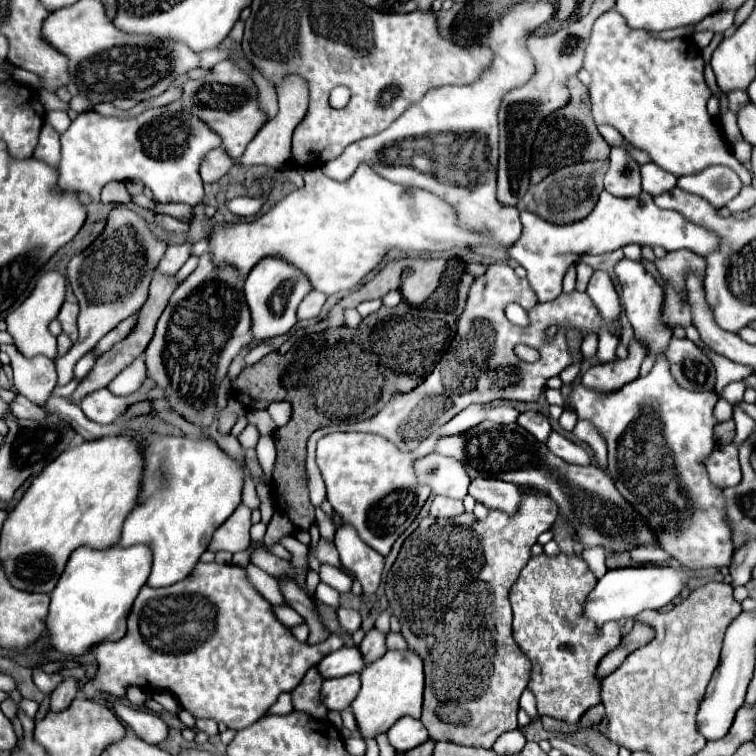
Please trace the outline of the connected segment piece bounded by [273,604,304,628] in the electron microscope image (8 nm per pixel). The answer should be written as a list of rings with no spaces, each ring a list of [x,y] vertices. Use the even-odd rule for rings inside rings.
[[[288,605],[273,607],[277,619],[285,626],[292,628],[304,622],[303,618]]]

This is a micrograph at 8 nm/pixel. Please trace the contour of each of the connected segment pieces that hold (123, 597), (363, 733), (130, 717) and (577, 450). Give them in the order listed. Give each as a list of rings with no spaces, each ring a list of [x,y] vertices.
[[[77,548],[57,586],[53,588],[49,612],[45,618],[45,636],[57,652],[65,656],[85,656],[103,642],[115,642],[125,636],[125,622],[135,596],[149,576],[149,548],[91,550]]]
[[[389,650],[383,658],[369,664],[361,672],[361,690],[357,698],[351,702],[351,710],[357,720],[357,732],[361,738],[377,738],[387,732],[399,718],[421,716],[423,702],[423,664],[421,658],[411,652],[395,652]]]
[[[115,702],[115,714],[139,736],[143,738],[145,742],[149,744],[161,744],[167,734],[169,734],[169,728],[167,724],[153,712],[145,712],[145,710],[137,710],[137,708],[131,708],[131,706],[125,706],[121,702]]]
[[[553,432],[553,436],[549,436],[549,440],[547,440],[545,444],[549,446],[549,450],[551,450],[553,454],[557,454],[557,456],[563,458],[563,460],[567,460],[569,464],[579,464],[579,466],[589,466],[589,464],[593,464],[591,454],[589,454],[583,446],[571,442],[569,438],[565,438],[565,436],[557,434],[557,432]]]

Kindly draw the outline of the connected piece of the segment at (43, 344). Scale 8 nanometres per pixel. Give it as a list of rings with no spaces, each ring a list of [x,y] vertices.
[[[47,270],[41,272],[33,292],[29,298],[13,310],[5,322],[7,322],[7,332],[13,336],[15,346],[25,354],[25,356],[35,356],[35,354],[45,354],[51,359],[57,358],[57,338],[49,332],[47,324],[59,314],[61,306],[65,302],[65,276],[57,270]]]

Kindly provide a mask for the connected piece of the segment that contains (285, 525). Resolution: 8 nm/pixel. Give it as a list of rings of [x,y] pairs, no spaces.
[[[275,512],[273,518],[271,518],[271,522],[269,522],[269,526],[267,526],[267,532],[265,532],[265,540],[263,540],[263,542],[265,542],[267,546],[273,546],[279,538],[283,538],[283,536],[287,536],[287,534],[295,534],[293,524],[289,522],[289,518],[287,518],[285,514]]]

